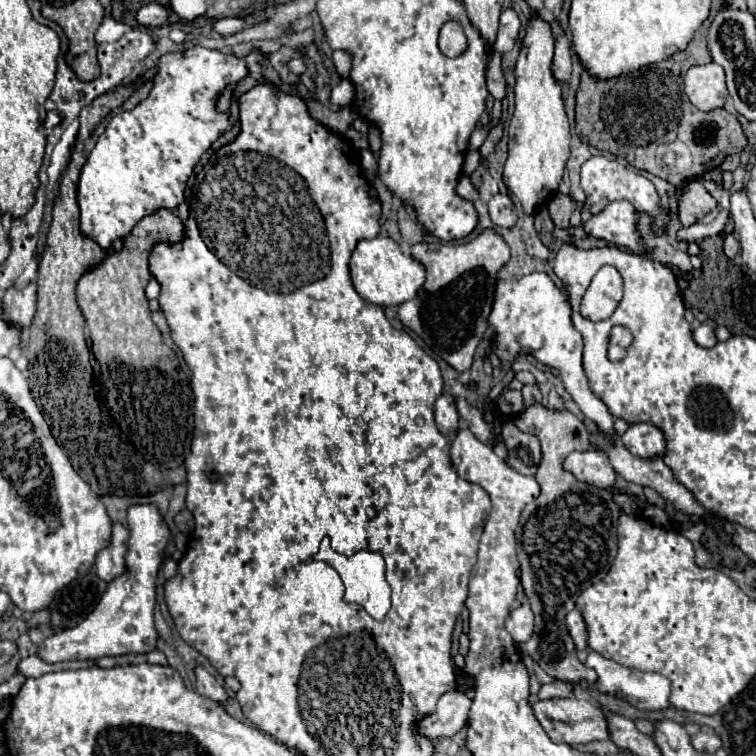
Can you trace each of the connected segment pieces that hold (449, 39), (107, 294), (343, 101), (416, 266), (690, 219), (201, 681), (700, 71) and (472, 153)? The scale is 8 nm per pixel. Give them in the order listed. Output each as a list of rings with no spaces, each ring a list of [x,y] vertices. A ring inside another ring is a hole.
[[[445,23],[441,29],[441,35],[439,35],[439,49],[447,57],[461,55],[467,49],[467,39],[462,27],[459,27],[457,23]],[[445,29],[451,29],[451,31],[445,31]]]
[[[161,209],[149,217],[143,217],[129,237],[125,237],[125,247],[119,253],[111,253],[101,265],[93,267],[77,283],[77,305],[85,317],[91,337],[91,351],[99,363],[99,393],[109,401],[113,419],[119,423],[121,431],[127,431],[127,439],[137,445],[139,453],[163,469],[175,469],[183,463],[185,451],[189,449],[193,437],[193,393],[189,387],[189,377],[179,369],[177,355],[163,343],[159,329],[155,327],[145,297],[145,287],[151,279],[149,273],[149,253],[157,243],[179,243],[183,241],[183,223],[171,211]]]
[[[342,79],[331,91],[331,103],[345,107],[353,101],[355,96],[354,86],[349,79]]]
[[[391,237],[361,239],[351,255],[351,279],[355,291],[369,303],[389,307],[413,299],[425,283],[425,269],[413,257],[405,257]]]
[[[691,181],[679,201],[679,221],[683,227],[689,227],[715,207],[717,201],[705,191],[705,187],[699,181]]]
[[[197,665],[197,667],[195,667],[195,677],[197,677],[195,689],[197,689],[203,697],[209,697],[209,699],[213,699],[213,701],[217,701],[217,703],[223,703],[223,701],[227,699],[225,689],[215,681],[215,677],[213,677],[203,665]]]
[[[717,63],[691,67],[685,75],[685,93],[689,101],[701,111],[723,107],[727,99],[723,67]]]
[[[469,150],[465,157],[465,165],[463,165],[463,173],[471,175],[481,164],[481,154],[479,150]]]

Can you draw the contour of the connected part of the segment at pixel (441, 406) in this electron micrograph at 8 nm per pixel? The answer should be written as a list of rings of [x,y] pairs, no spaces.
[[[441,393],[435,401],[435,423],[443,435],[449,435],[459,429],[459,413],[455,397],[451,393]]]

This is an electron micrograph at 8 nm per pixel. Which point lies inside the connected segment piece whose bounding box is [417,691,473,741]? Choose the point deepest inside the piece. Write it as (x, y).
(452, 713)

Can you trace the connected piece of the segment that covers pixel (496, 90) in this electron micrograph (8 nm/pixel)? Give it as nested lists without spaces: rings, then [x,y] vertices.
[[[491,51],[489,61],[487,61],[487,89],[499,101],[503,101],[507,95],[507,91],[505,91],[507,83],[505,83],[503,69],[501,69],[501,53],[497,53],[497,51]]]

